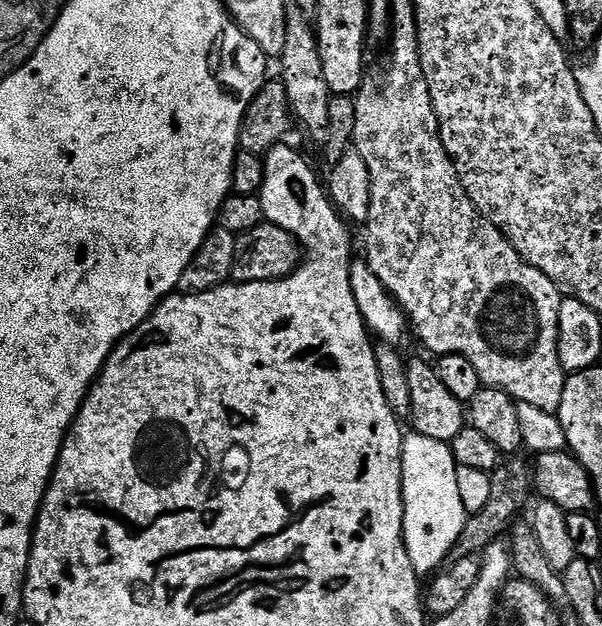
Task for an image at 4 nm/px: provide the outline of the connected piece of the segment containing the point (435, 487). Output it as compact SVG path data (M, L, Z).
M415 431L404 433L402 443L402 499L404 500L404 546L417 574L435 574L448 561L470 514L462 507L458 492L457 463L449 442L430 439Z

